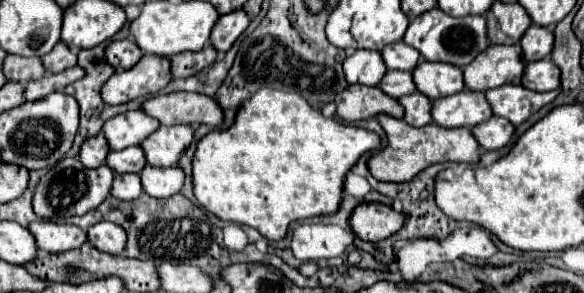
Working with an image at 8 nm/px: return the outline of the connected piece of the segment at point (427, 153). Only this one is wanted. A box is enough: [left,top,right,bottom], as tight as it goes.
[369,115,479,183]

